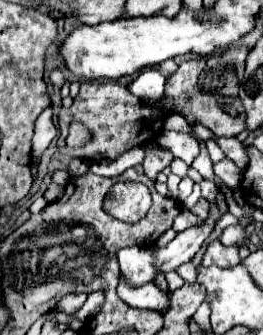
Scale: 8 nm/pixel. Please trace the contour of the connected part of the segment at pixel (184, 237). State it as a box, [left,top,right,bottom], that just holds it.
[117,179,219,287]

